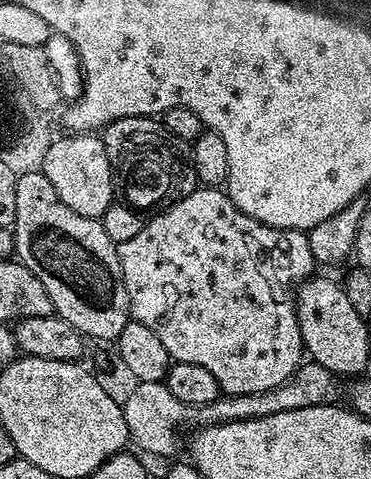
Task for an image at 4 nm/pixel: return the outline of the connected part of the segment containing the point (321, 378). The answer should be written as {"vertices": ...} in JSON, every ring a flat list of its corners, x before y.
{"vertices":[[303,362,290,380,286,380,281,386,273,386,273,390,261,394,220,395,219,399,209,402,203,408,194,409,194,412,185,402,173,398,173,394,169,394,166,383,163,382,138,382,127,397,122,397,121,403,130,443,136,444,140,448,138,449,140,453,171,456,179,448,179,436,175,433,175,427,185,423,190,416,195,416,196,425,206,426,249,418,265,418,269,414,281,414,289,410,305,410,305,406,333,404,340,399,338,383,340,384,340,381,335,373,325,370,325,366,314,362]]}

